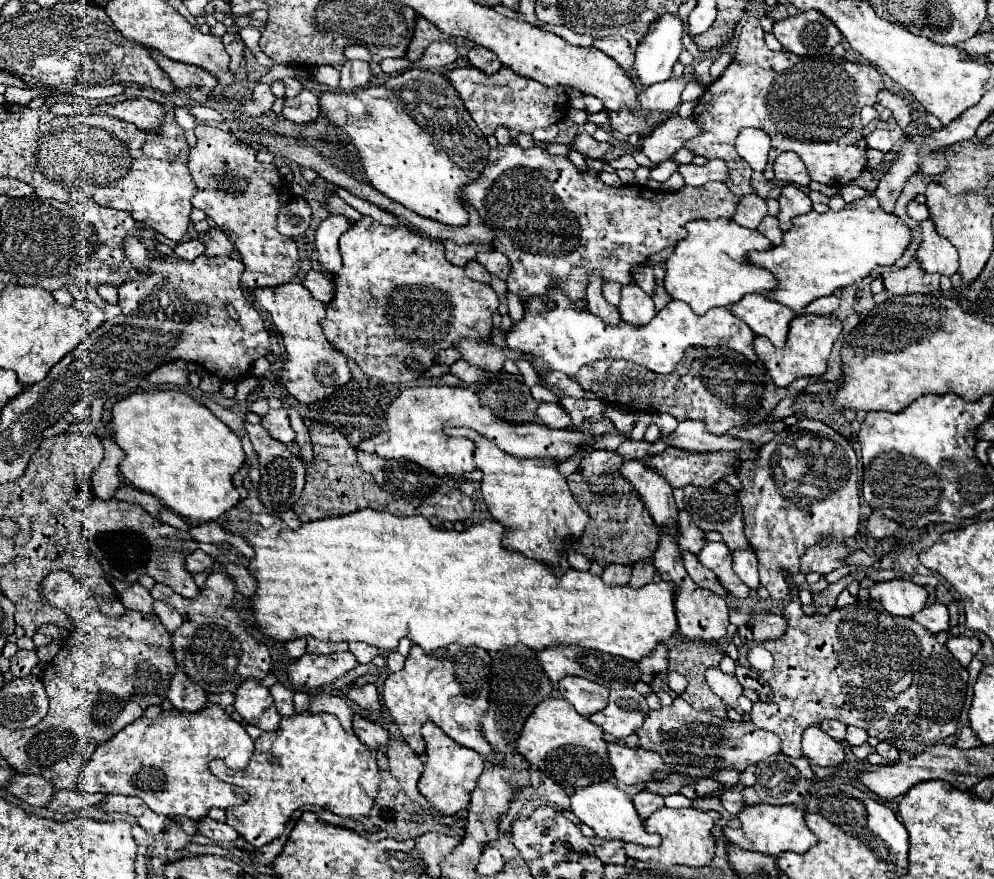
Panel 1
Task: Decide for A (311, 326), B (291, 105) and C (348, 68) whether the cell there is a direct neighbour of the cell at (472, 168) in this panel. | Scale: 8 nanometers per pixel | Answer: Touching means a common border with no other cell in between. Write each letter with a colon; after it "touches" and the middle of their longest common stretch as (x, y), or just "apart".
A: apart
B: touches (318, 106)
C: touches (353, 90)

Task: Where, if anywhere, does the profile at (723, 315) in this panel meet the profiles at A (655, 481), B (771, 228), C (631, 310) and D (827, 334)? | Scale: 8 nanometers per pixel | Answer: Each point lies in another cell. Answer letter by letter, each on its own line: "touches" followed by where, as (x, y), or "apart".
A: apart
B: apart
C: touches (638, 324)
D: touches (754, 350)

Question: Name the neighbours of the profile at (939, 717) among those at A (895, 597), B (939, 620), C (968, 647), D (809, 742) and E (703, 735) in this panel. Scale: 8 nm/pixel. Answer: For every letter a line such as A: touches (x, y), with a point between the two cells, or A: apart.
A: touches (887, 610)
B: touches (923, 626)
C: touches (954, 656)
D: touches (801, 737)
E: touches (768, 730)

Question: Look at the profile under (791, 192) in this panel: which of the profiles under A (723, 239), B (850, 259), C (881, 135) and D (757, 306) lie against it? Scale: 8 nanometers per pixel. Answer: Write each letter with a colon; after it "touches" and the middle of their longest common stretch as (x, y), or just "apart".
A: apart
B: touches (796, 216)
C: apart
D: apart

